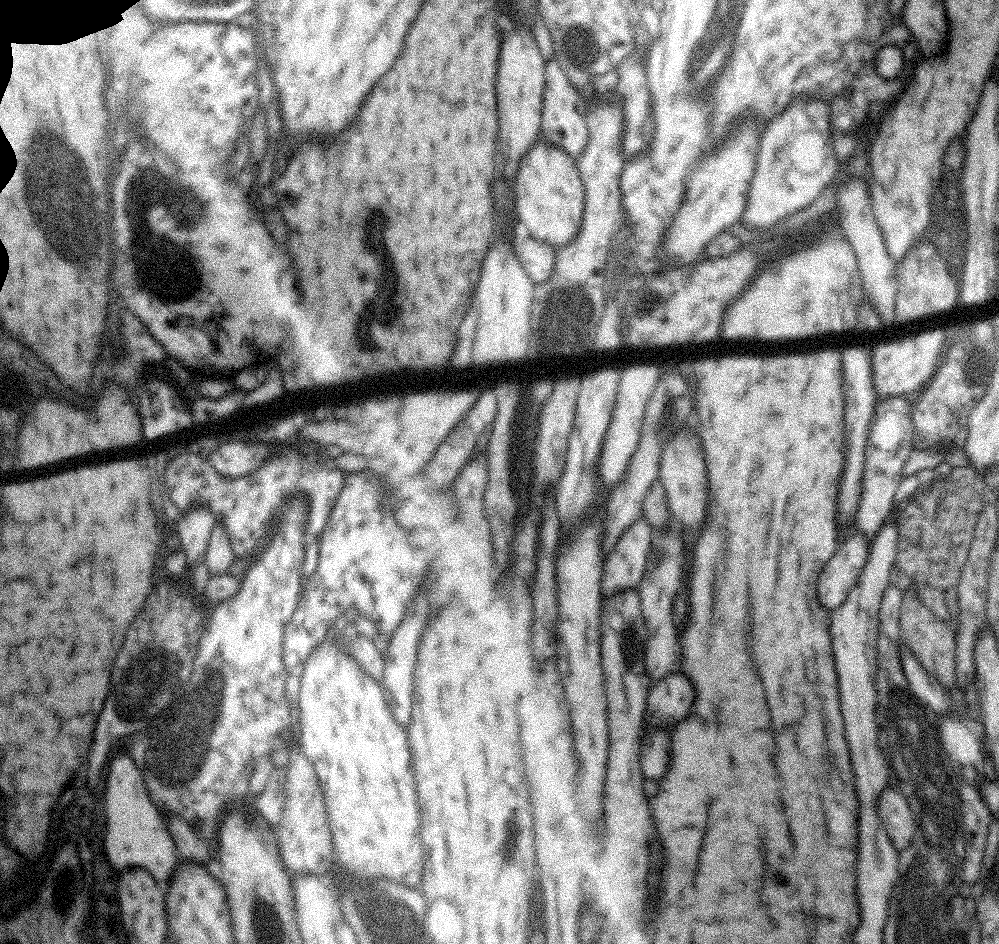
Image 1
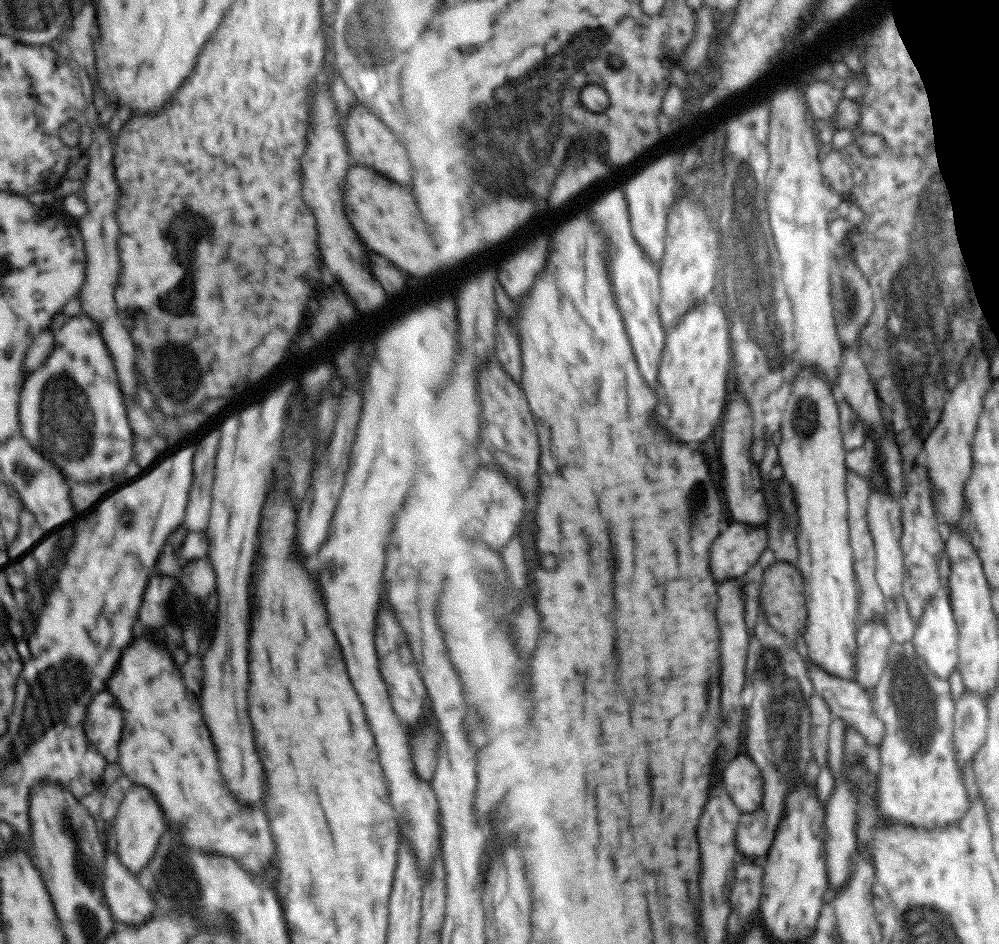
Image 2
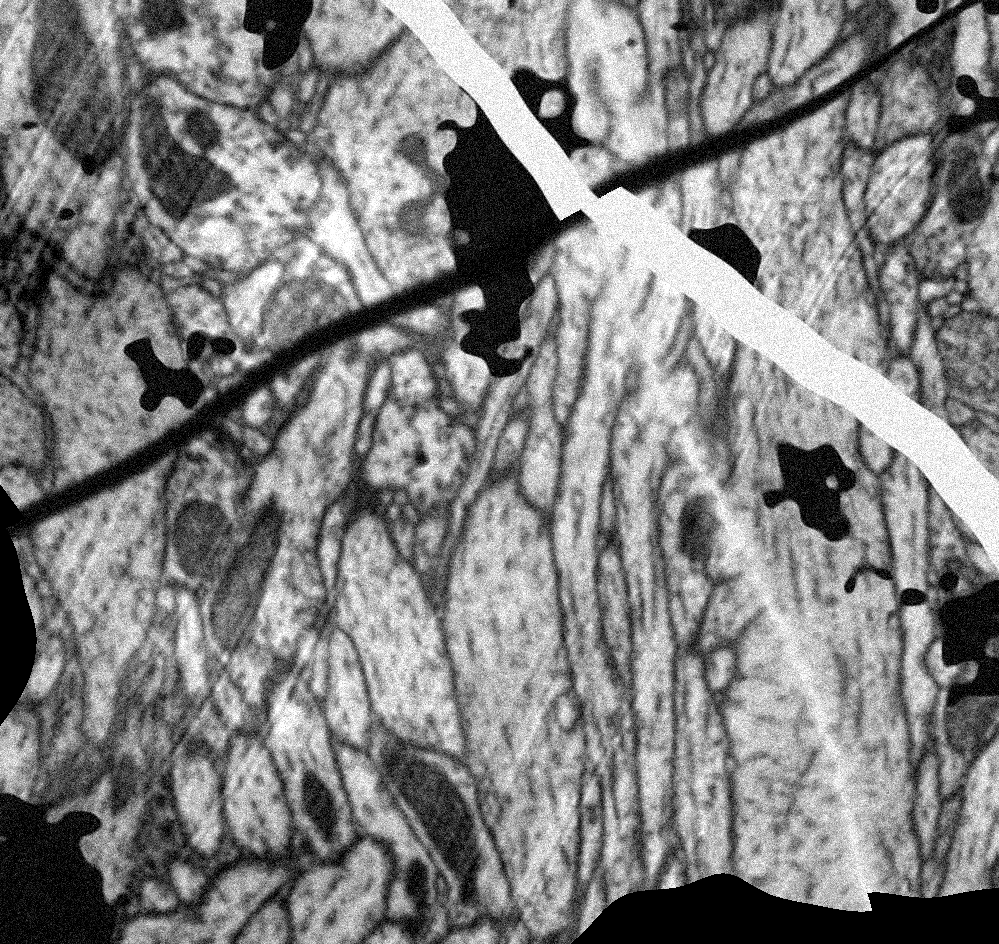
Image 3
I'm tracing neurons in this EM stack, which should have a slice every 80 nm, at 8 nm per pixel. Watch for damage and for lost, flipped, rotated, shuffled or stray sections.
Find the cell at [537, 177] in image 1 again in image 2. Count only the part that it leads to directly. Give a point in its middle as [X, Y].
[386, 218]

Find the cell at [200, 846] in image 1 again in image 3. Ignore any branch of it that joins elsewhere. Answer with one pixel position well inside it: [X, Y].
[228, 698]

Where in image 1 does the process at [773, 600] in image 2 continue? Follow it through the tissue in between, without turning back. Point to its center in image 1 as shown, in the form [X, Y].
[932, 643]

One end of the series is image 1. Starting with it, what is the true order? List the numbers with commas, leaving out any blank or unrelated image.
1, 3, 2

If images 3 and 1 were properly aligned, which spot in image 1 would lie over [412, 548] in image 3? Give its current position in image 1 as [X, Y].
[372, 652]

